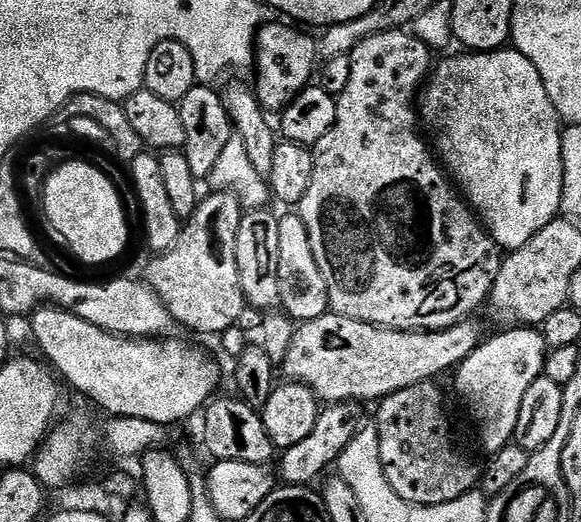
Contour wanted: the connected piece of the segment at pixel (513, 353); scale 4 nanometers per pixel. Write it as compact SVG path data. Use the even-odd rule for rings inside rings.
M539 329L505 330L508 330L505 334L485 337L480 347L470 352L470 356L466 356L466 360L454 370L456 394L480 425L480 442L488 456L499 455L513 441L512 429L518 420L518 404L522 404L526 388L530 388L530 384L534 384L544 372L546 347Z

